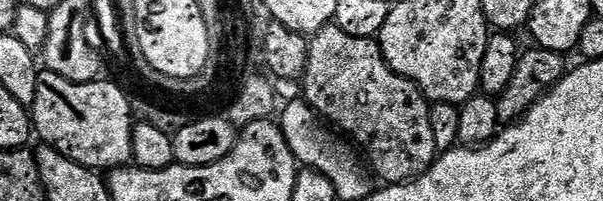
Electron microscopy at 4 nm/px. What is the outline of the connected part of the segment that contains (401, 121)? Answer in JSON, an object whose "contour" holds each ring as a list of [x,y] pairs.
{"contour":[[[331,24],[313,35],[309,43],[308,64],[300,85],[306,93],[303,94],[305,102],[315,114],[364,151],[369,169],[379,179],[382,177],[383,183],[412,182],[428,172],[439,151],[428,121],[431,103],[422,95],[422,89],[412,80],[392,72],[374,38],[348,36]]]}

